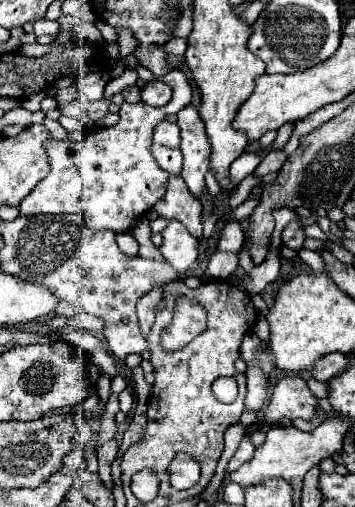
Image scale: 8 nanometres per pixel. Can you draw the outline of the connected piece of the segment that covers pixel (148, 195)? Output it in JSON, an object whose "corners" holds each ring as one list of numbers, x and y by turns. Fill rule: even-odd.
{"corners":[[141,65,130,69,135,70,138,77,145,82,158,79,171,86,173,98,169,100,169,104,165,108,151,108,143,102,137,102,137,104,125,102,119,110,119,122,112,127,90,130,88,134,85,132,84,137,79,138,79,140,53,140,53,138,49,138,45,148,47,148,51,172,31,190,29,196,23,198,23,202,19,206,21,214,29,216,29,214,75,212,75,214,83,214,87,228,111,230,111,232,119,234,119,232,131,232,135,228,135,224,139,222,139,218,147,210,151,210,157,200,161,200,165,196,169,174,163,168,159,168,155,158,151,158,151,150,149,150,149,146,153,142,151,136,153,136,155,124,165,120,167,114,177,114,181,108,185,108,191,102,191,84,181,70,171,70,164,76,154,76,151,71]]}

